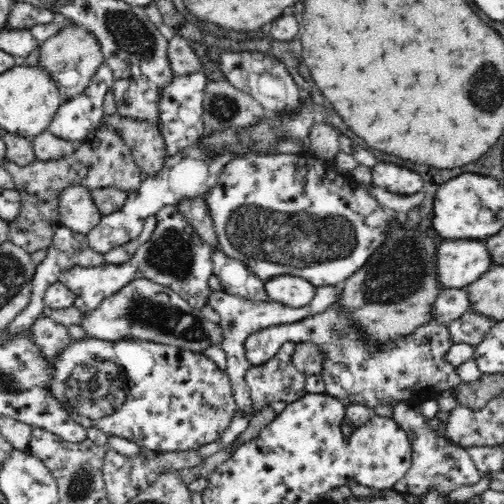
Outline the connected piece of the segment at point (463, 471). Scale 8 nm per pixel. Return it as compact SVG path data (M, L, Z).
M390 402L385 404L392 408L391 417L408 433L413 453L411 465L403 478L394 484L393 489L402 495L416 495L423 497L430 490L439 490L448 495L452 490L462 486L472 486L481 479L481 471L470 459L465 447L446 441L444 437L436 437L424 421L425 416L418 409L418 402Z

